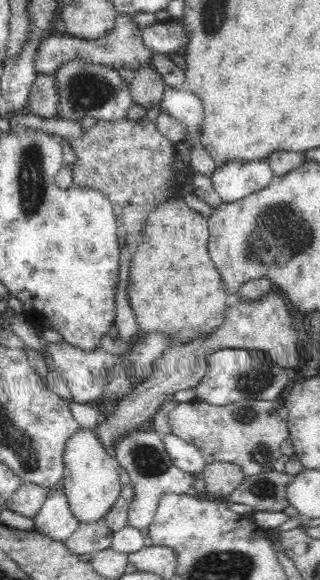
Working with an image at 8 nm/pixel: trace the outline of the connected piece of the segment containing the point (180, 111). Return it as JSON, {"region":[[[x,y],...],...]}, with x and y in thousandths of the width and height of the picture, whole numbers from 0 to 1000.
{"region":[[[581,148],[569,152],[519,150],[500,176],[503,190],[550,203],[581,221],[575,245],[588,252],[622,248],[622,221],[634,210],[634,174]]]}

